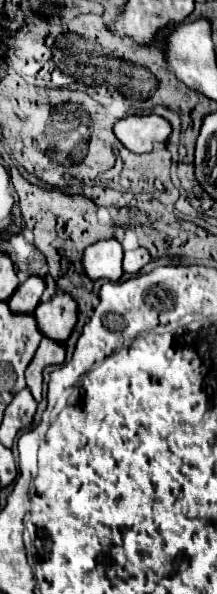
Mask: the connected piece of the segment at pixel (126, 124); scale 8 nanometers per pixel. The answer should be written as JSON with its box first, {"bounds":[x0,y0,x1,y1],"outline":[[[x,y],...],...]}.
{"bounds":[114,114,172,154],"outline":[[[158,114],[128,116],[114,126],[114,134],[128,150],[134,154],[144,154],[150,152],[154,144],[166,142],[172,134],[172,126]]]}

